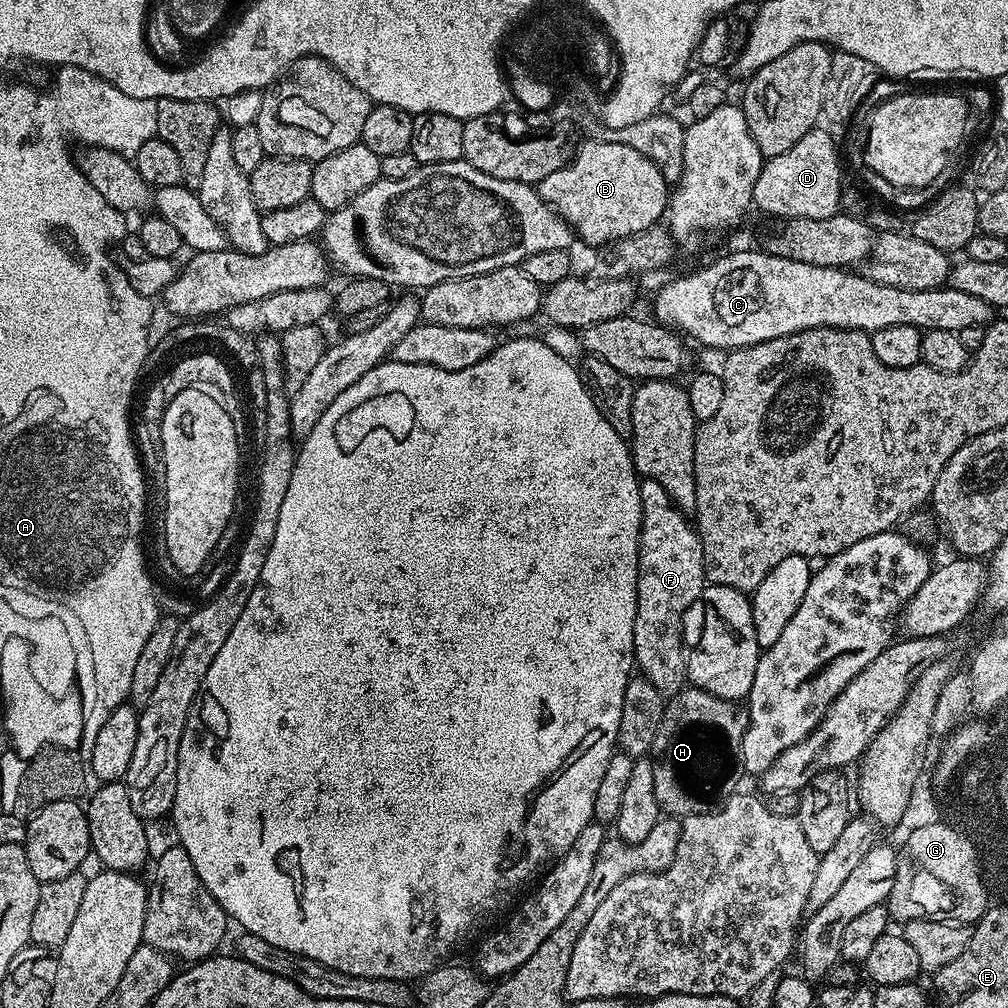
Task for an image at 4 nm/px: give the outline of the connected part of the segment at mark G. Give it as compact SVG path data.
M939 822L914 830L902 841L896 858L894 886L886 901L888 915L897 925L915 920L946 920L960 916L957 923L972 926L972 916L983 908L984 898L977 880L976 863L967 841L956 836L955 827Z

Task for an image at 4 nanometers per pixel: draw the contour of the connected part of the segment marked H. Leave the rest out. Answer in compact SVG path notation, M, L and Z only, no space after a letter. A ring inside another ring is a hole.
M685 686L678 694L667 697L662 726L650 753L654 766L654 798L658 798L661 813L672 818L697 816L717 808L735 795L736 783L742 777L740 747L748 729L748 709L743 703L718 698L701 688Z

